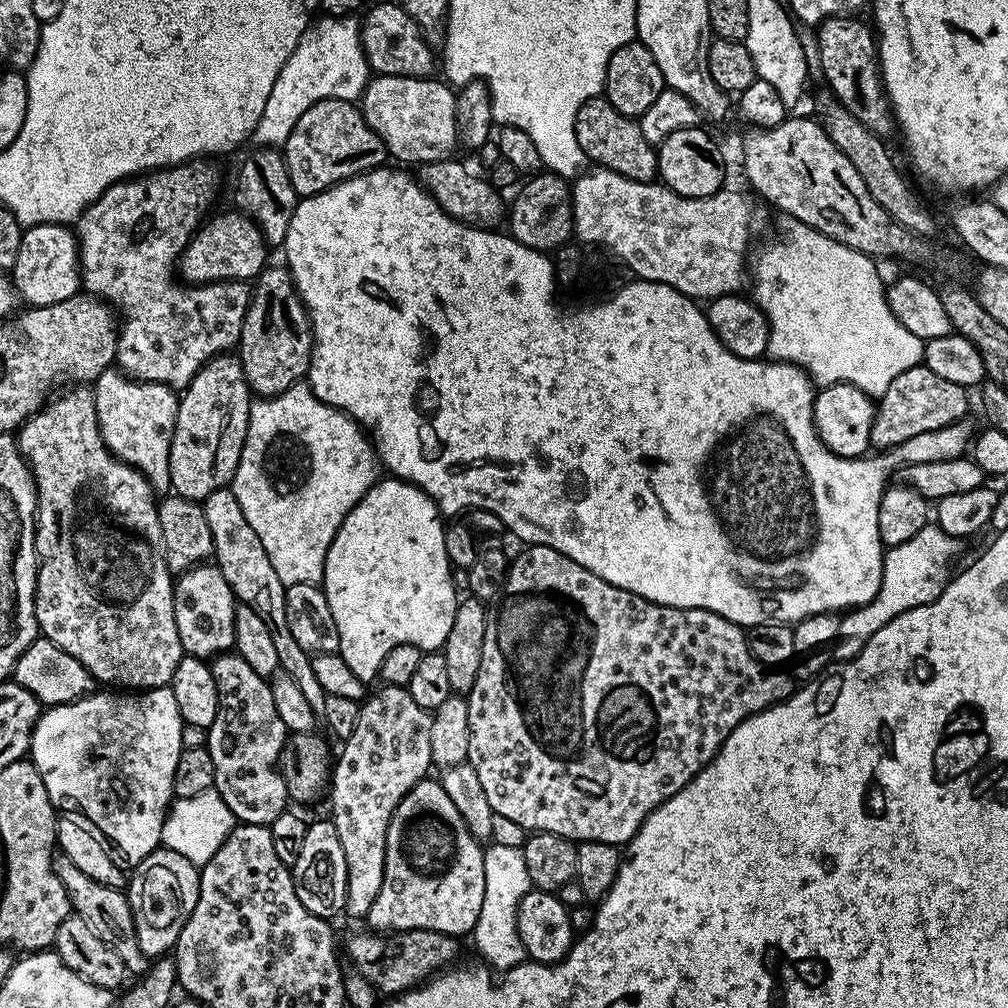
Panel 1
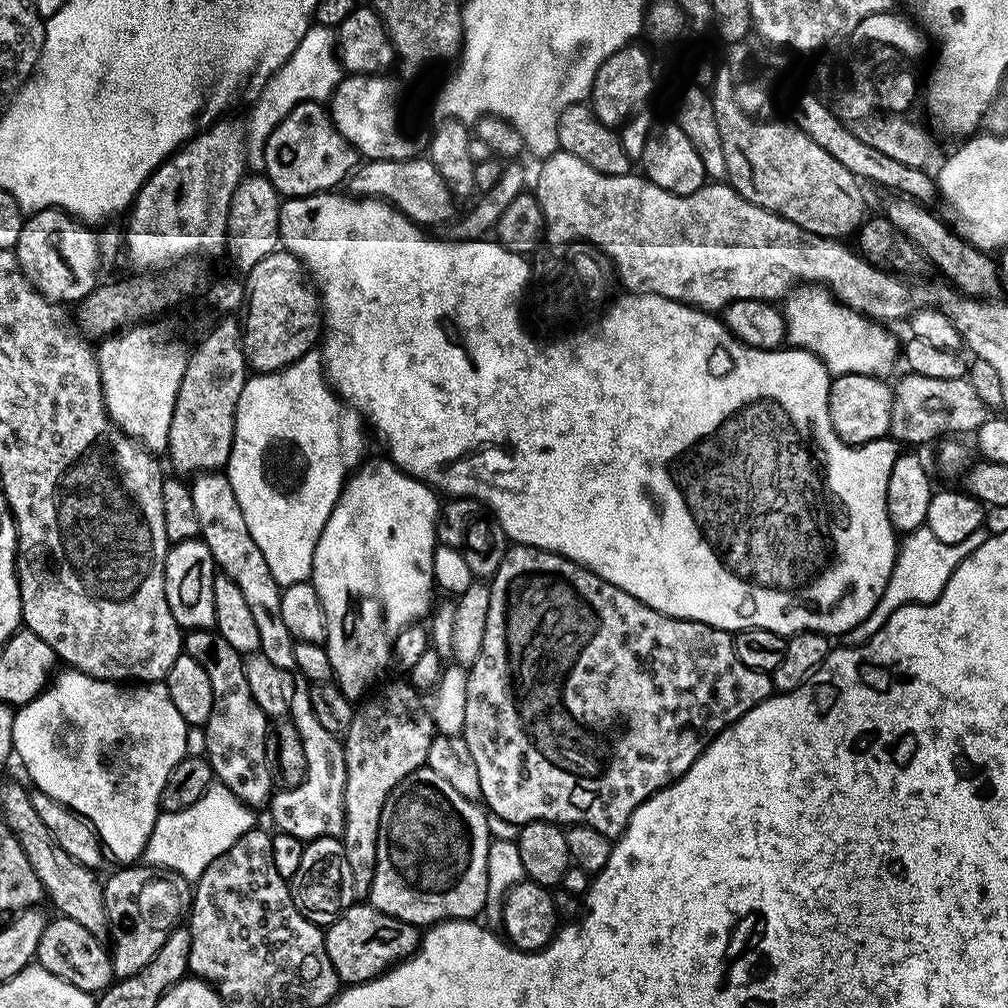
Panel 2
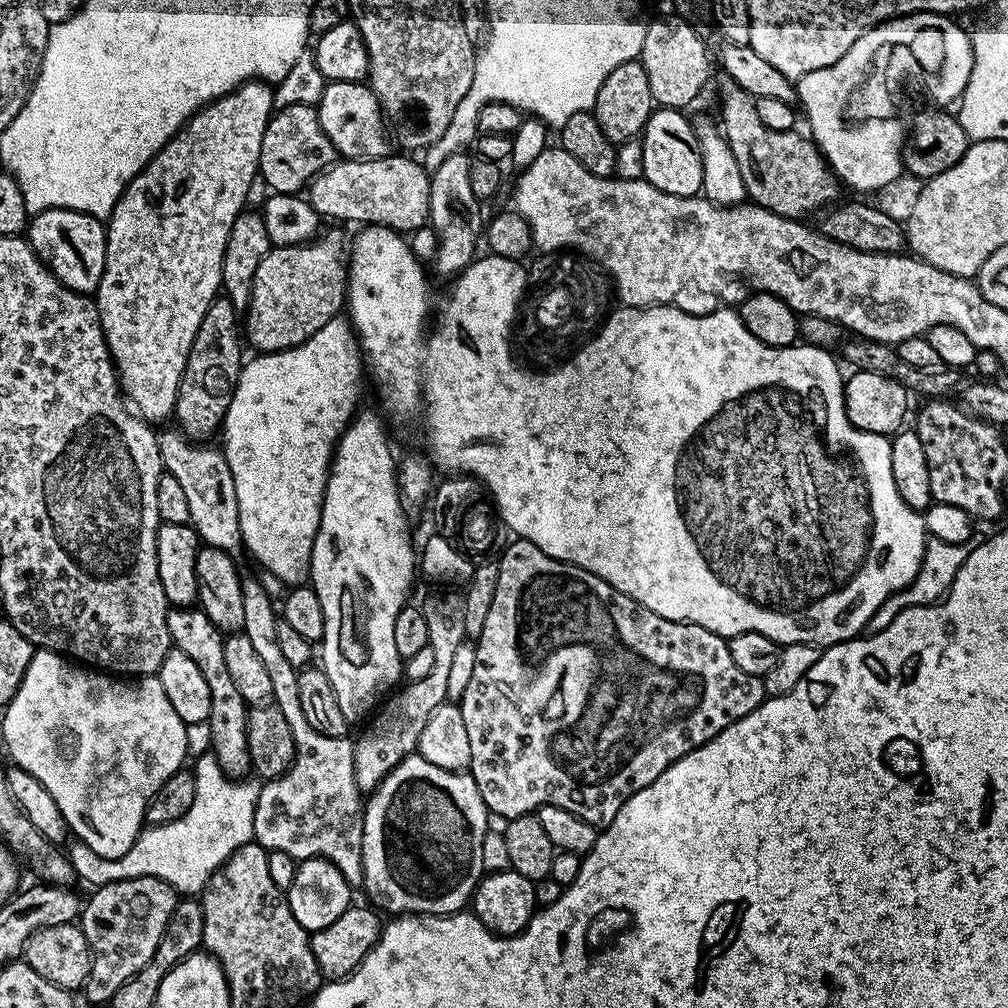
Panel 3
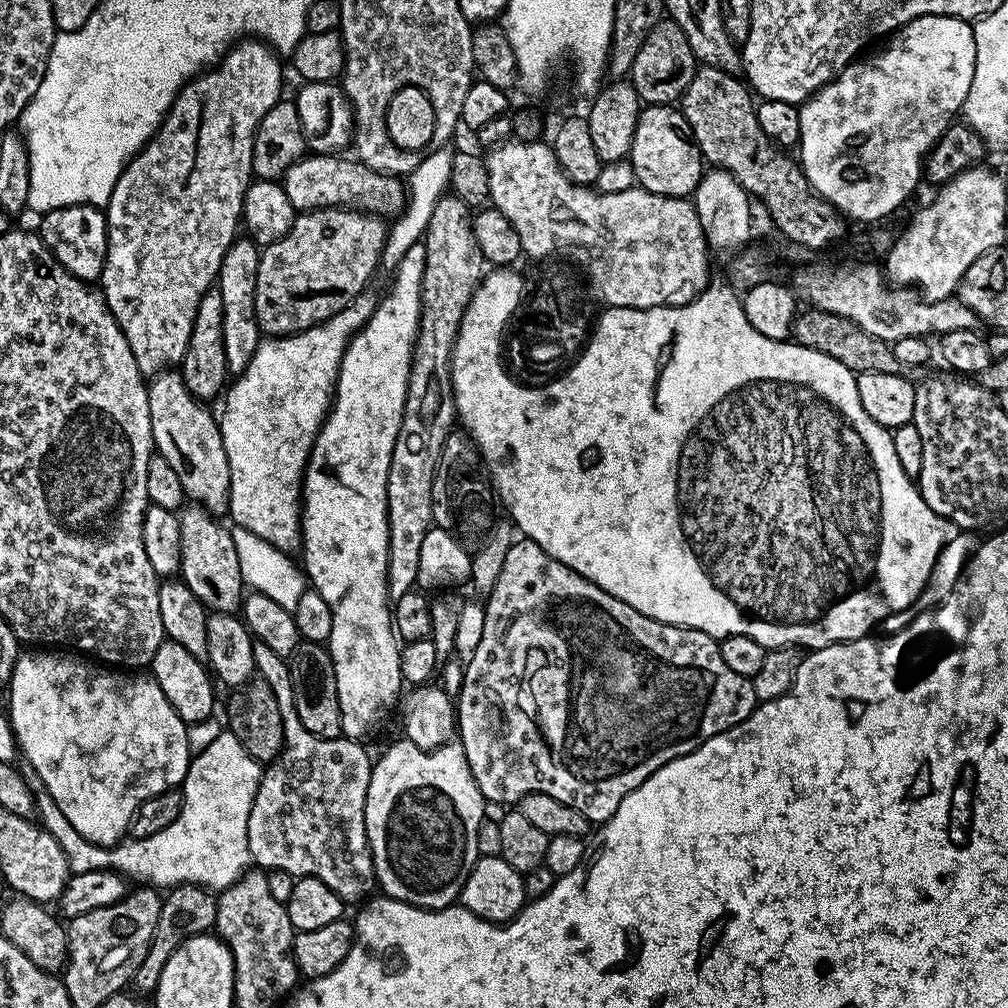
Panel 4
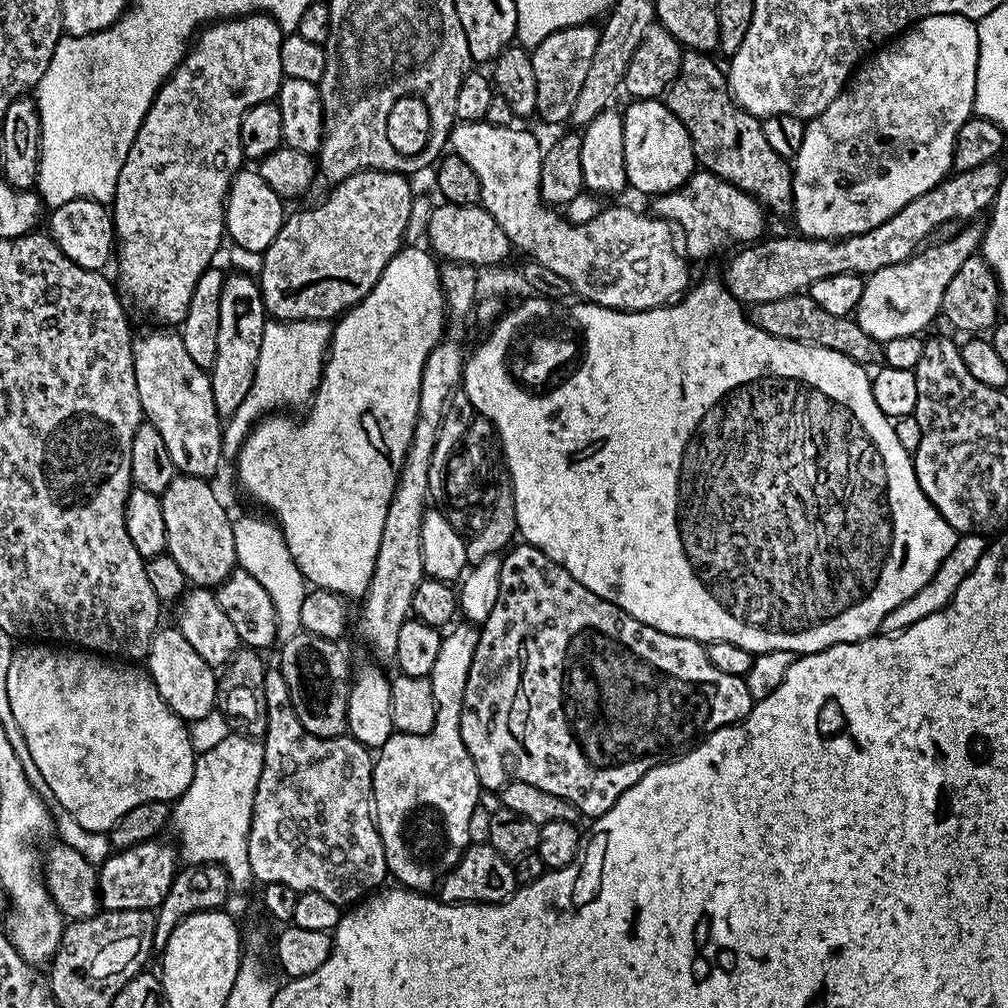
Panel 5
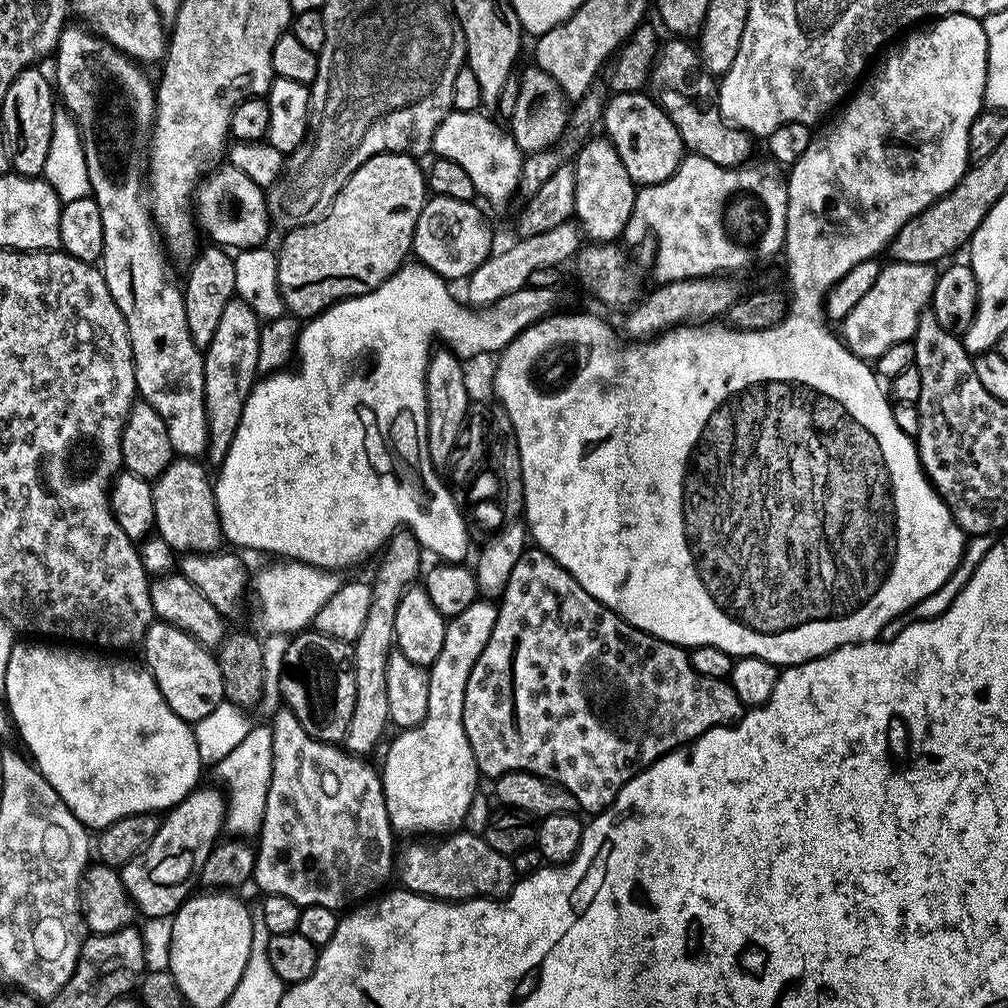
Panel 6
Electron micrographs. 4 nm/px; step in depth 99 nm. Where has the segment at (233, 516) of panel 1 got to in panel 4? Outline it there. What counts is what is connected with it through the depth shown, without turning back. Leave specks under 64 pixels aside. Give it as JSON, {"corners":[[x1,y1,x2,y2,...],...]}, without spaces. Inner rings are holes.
{"corners":[[165,370,151,377,148,384,148,401,150,402,150,426,155,451,178,474,182,482,182,490,189,501,201,504,213,516,220,518,227,513,230,498,230,462,226,458,226,446,222,442,222,434,217,417,207,403,196,399,186,386,183,376,176,370],[254,643,254,662,259,679,270,682,274,698,278,698,278,710,282,710,284,748,278,759,263,769,254,806,250,810,248,854,251,863,257,869,285,872,294,878,318,878,318,882,326,882,326,886,330,886,330,890,334,890,334,894,338,894,345,905,352,906,355,900,363,901,369,895,367,892,377,887,364,821,366,790,370,786,373,761,370,756,368,760,363,743,343,738,323,740,302,726,302,718,298,718,298,710,294,706,294,686,290,682,290,670,285,657,274,654,270,646]]}

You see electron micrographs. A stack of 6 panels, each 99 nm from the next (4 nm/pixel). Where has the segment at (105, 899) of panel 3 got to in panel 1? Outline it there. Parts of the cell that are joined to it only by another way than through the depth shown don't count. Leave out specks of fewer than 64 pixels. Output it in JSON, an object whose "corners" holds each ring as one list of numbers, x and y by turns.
{"corners":[[161,846,136,865,126,884,126,895,132,907,138,946,149,958,159,958,175,949,199,893,200,868,190,858,174,854,174,850]]}

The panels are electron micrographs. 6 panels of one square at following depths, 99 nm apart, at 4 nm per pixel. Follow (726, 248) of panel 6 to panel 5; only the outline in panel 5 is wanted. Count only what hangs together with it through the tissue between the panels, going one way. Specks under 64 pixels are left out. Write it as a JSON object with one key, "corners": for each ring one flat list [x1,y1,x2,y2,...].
{"corners":[[703,170,693,172,687,184,655,197,651,204,651,211,661,220,669,221,679,231,680,228,684,231,682,248,693,261,710,255,715,248,720,248,723,244,747,246,759,241,765,235,766,212,760,201,738,186,719,180,713,172]]}

